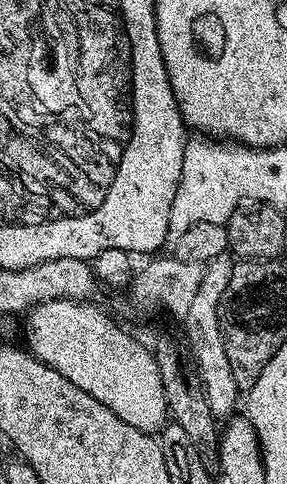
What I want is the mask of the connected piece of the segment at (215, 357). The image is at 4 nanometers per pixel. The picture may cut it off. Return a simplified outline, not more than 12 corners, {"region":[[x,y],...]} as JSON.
{"region":[[235,262],[206,263],[181,320],[216,420],[236,413],[219,305]]}

